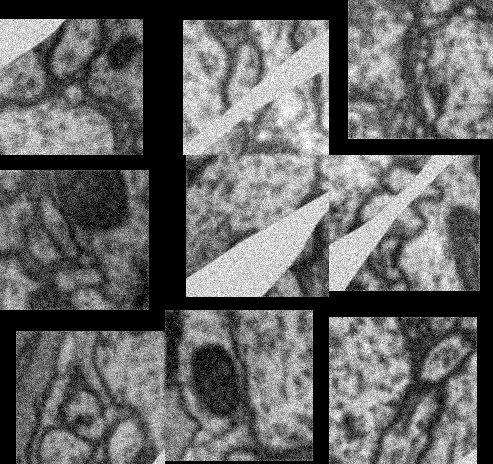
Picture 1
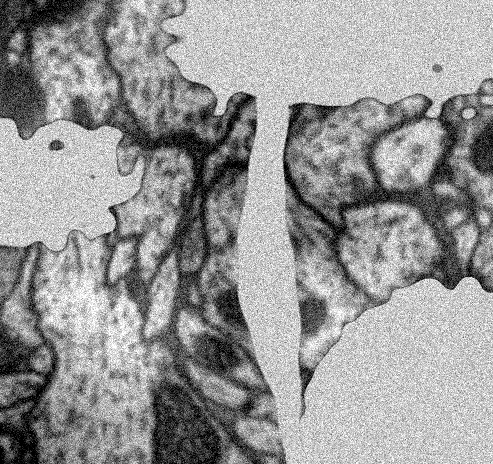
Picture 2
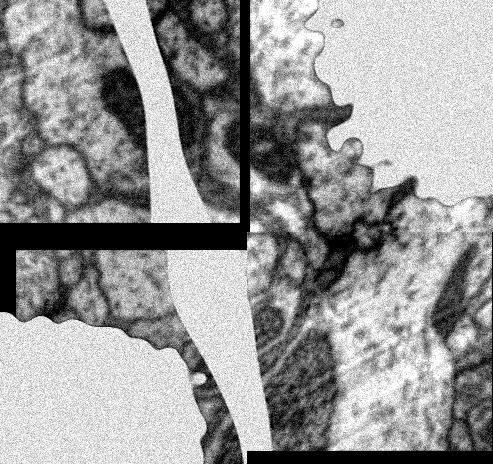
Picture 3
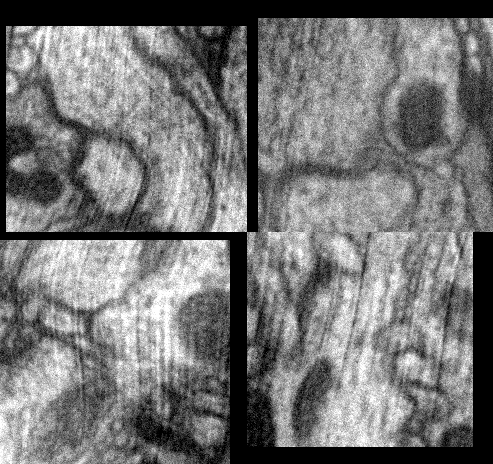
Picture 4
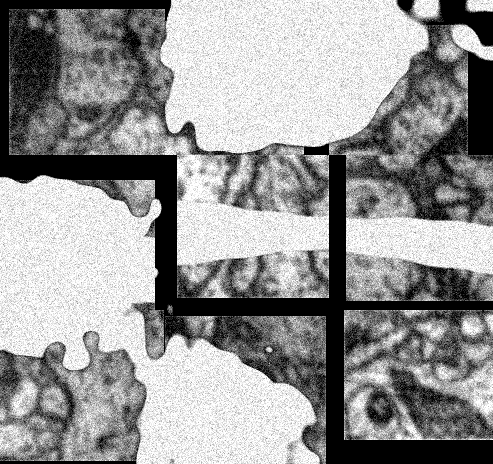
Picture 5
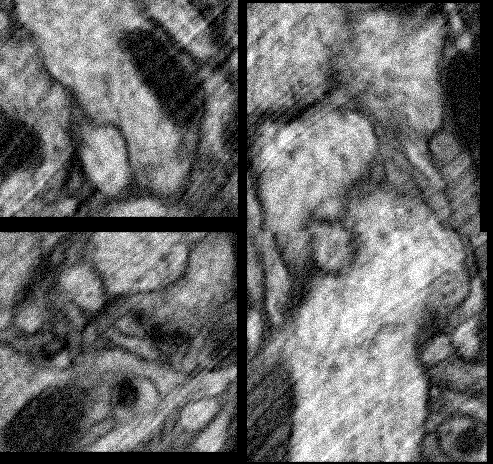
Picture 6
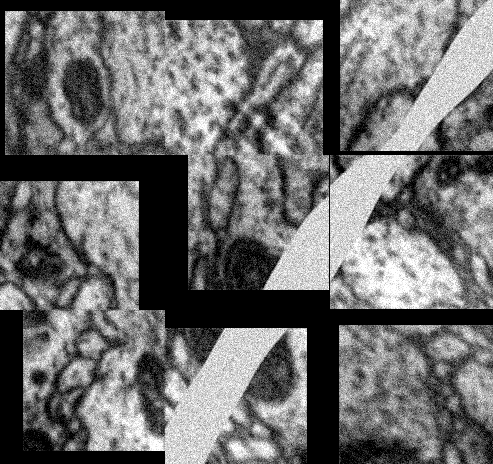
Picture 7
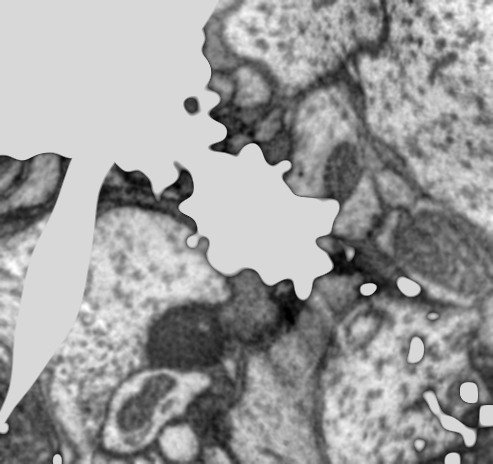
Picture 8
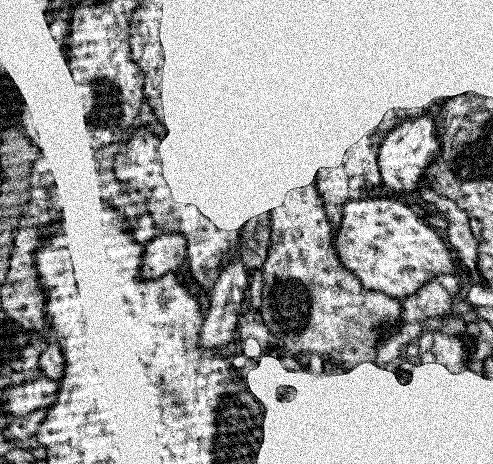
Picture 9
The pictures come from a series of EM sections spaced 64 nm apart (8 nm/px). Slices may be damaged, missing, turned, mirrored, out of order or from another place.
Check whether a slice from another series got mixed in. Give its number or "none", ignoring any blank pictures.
8

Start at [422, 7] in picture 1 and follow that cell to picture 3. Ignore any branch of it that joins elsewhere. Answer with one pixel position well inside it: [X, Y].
[88, 301]

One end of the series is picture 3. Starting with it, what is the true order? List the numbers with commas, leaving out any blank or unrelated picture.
3, 6, 5, 2, 9, 4, 7, 1

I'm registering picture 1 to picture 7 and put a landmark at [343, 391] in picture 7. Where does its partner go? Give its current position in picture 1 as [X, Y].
[134, 219]

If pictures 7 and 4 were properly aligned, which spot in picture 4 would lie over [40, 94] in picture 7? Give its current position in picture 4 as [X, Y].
[470, 113]

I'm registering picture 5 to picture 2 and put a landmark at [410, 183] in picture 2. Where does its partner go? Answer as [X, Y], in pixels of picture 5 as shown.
[403, 162]

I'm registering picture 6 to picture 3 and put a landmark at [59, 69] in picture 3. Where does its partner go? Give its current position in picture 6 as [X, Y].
[77, 38]

